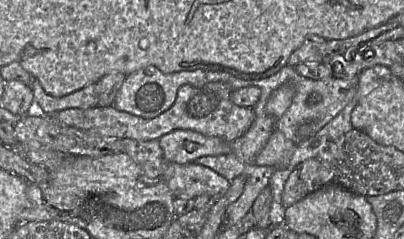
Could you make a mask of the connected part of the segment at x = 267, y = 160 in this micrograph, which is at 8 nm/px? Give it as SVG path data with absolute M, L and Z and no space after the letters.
M274 129L264 148L256 155L254 164L275 169L287 167L296 150L296 142L287 139L280 130Z

